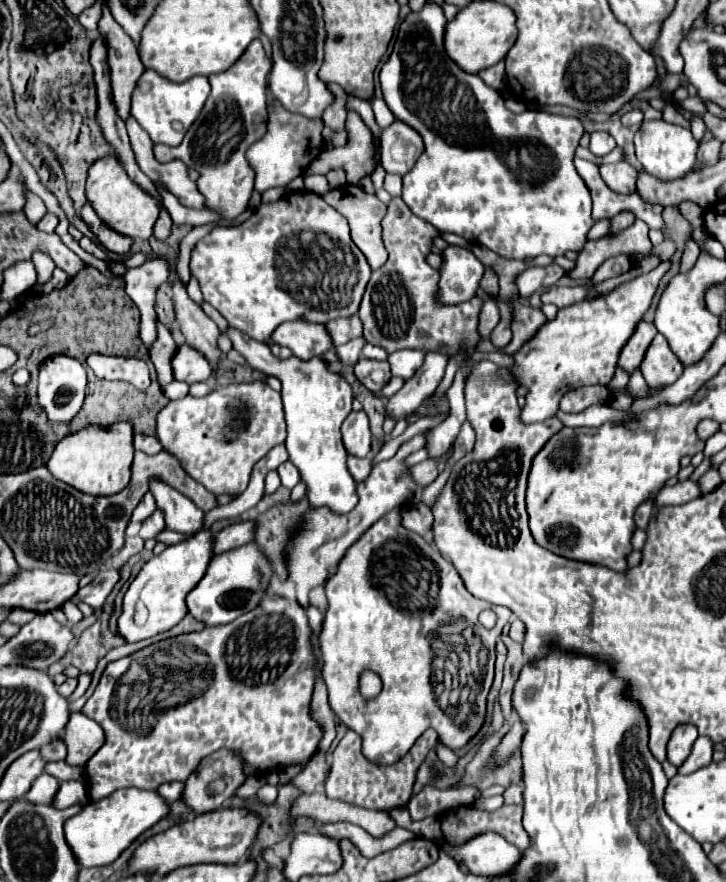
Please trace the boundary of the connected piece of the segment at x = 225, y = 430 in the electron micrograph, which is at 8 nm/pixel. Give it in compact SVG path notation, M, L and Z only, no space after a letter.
M246 382L246 384L228 384L218 386L202 398L186 396L182 400L170 402L160 410L156 418L156 436L160 438L166 452L178 458L184 472L200 482L212 494L242 494L248 486L250 472L254 464L274 446L284 444L286 440L286 422L282 412L280 392L272 390L266 382Z

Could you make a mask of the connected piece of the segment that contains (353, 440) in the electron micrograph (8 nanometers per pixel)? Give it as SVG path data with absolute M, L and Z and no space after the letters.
M352 410L348 418L342 424L342 442L348 450L348 454L364 458L370 450L370 424L364 410Z

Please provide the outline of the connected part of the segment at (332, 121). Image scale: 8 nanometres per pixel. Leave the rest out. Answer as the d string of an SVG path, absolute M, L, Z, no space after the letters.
M336 100L336 104L334 104L334 106L330 106L330 108L324 112L324 116L322 116L324 124L326 124L330 130L334 130L334 132L338 132L338 130L342 130L342 128L344 128L346 112L344 112L342 104L344 104L344 102Z

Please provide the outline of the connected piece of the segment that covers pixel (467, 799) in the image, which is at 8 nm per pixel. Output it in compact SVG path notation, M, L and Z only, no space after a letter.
M428 784L410 798L408 810L412 820L424 820L430 816L438 817L452 806L470 806L476 796L478 788L474 784L458 786L454 790L440 790L434 784Z

